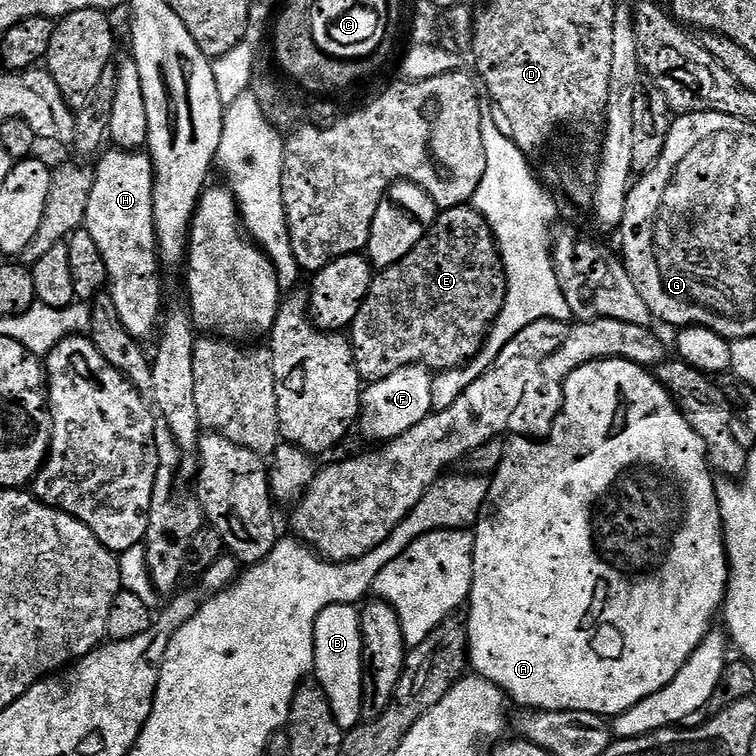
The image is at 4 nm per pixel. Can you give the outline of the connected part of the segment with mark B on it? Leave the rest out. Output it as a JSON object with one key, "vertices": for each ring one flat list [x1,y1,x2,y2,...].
{"vertices":[[331,604,314,622,314,680,326,694,338,726,345,730,357,728,366,716,366,653,360,613,355,604]]}

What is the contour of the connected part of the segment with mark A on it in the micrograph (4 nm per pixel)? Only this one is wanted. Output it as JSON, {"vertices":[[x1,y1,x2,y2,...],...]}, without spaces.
{"vertices":[[592,360,569,374,562,403,552,437,545,444,535,444,532,440,510,441,491,477,483,518,474,525,474,574,466,605,468,663,475,675,496,684,511,703,513,700,521,704,521,709,589,712,615,718,666,687,713,631,712,619,721,615,730,573,728,551,724,549,724,523,716,497,717,481,712,480,708,447,649,369,625,360]]}

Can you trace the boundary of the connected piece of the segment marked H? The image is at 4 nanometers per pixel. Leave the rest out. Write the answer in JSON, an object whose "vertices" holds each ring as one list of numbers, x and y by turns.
{"vertices":[[111,150,100,160,100,165,95,165,94,179,92,182,92,190,90,192,90,202,86,208,84,215,84,224,89,234,94,238,94,242,98,242,98,250,102,254,102,260,106,262,106,270,108,271,108,288,110,294,114,298,114,306,118,306,118,314,122,317,122,326,126,326,126,330,131,336,137,338,145,338,156,328,156,323,160,320,160,268,162,269,162,261,158,255,158,245,156,243,156,219,154,218,154,206,152,205,152,185,154,177,152,174,151,159,143,151,126,152,123,150]]}

